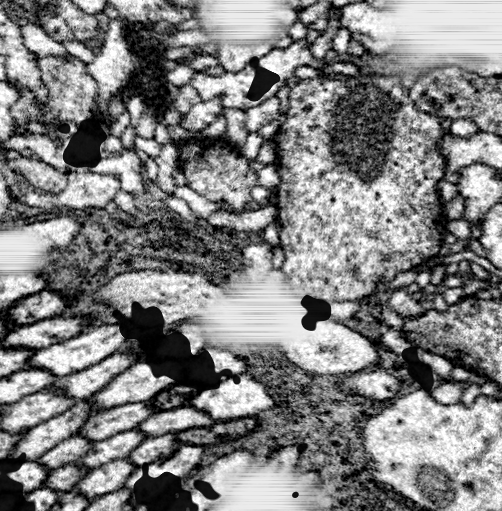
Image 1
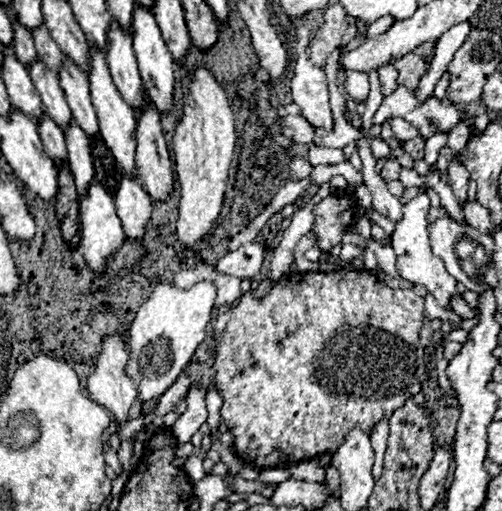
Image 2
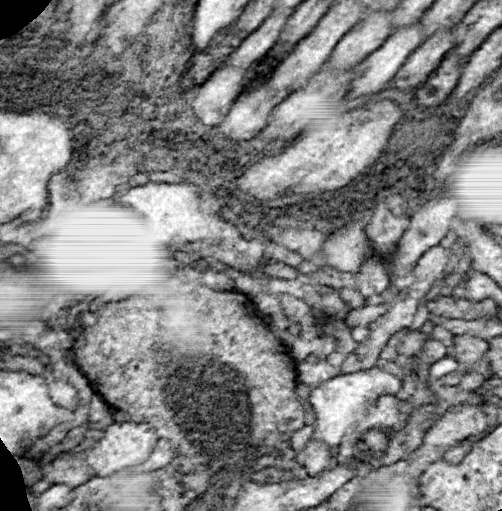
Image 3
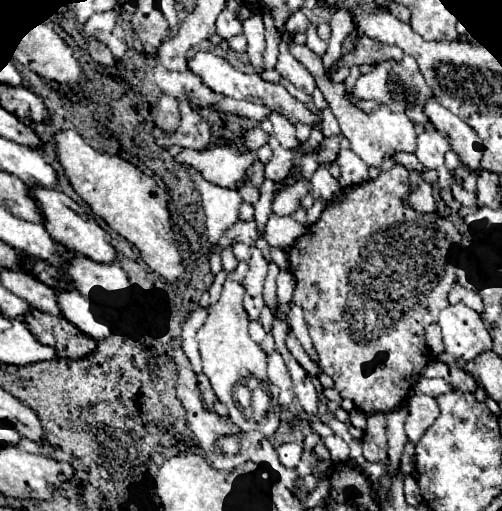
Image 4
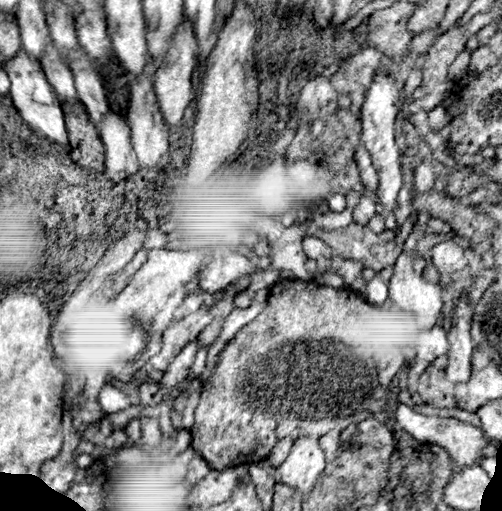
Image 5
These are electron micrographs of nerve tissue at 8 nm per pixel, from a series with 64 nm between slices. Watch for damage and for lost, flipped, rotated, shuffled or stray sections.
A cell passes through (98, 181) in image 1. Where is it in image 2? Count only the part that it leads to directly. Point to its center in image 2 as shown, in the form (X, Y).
(310, 86)

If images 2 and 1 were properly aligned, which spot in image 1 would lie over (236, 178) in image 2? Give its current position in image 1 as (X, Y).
(176, 268)

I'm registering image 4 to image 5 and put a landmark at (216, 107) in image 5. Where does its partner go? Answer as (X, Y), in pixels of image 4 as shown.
(110, 204)

